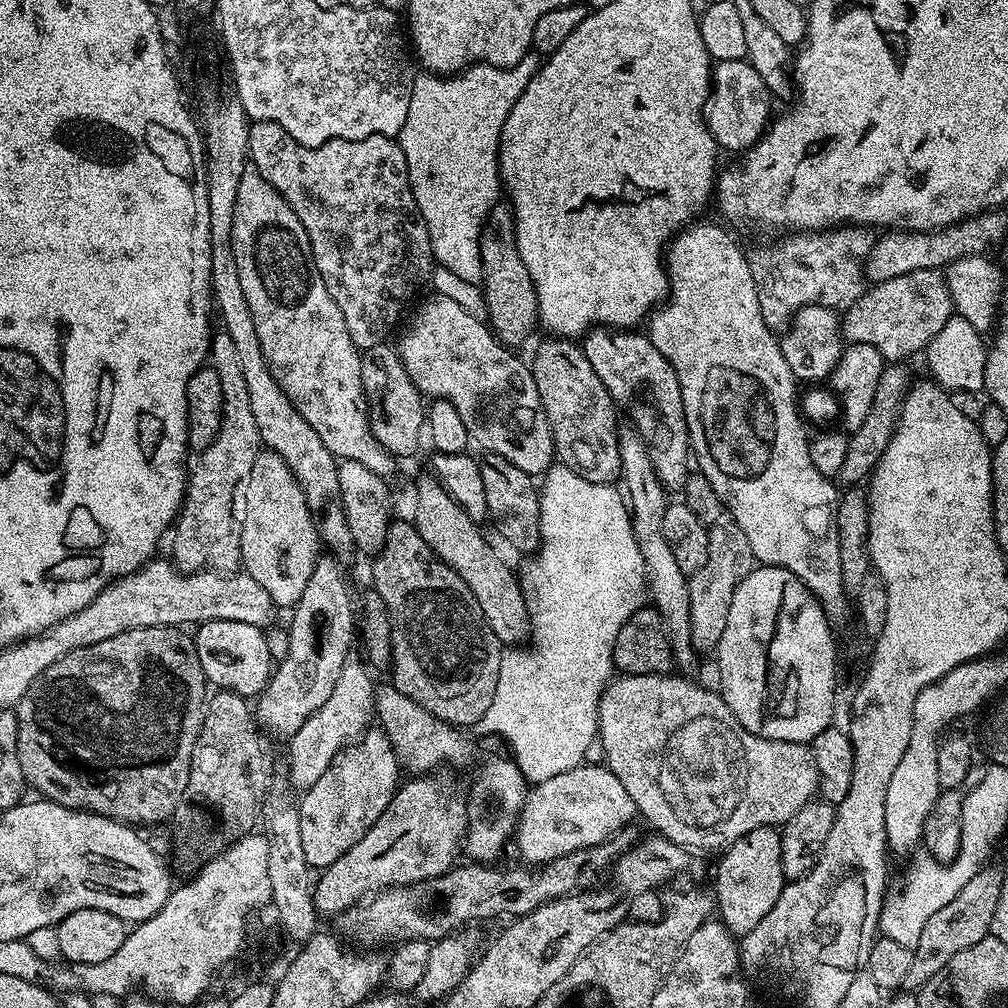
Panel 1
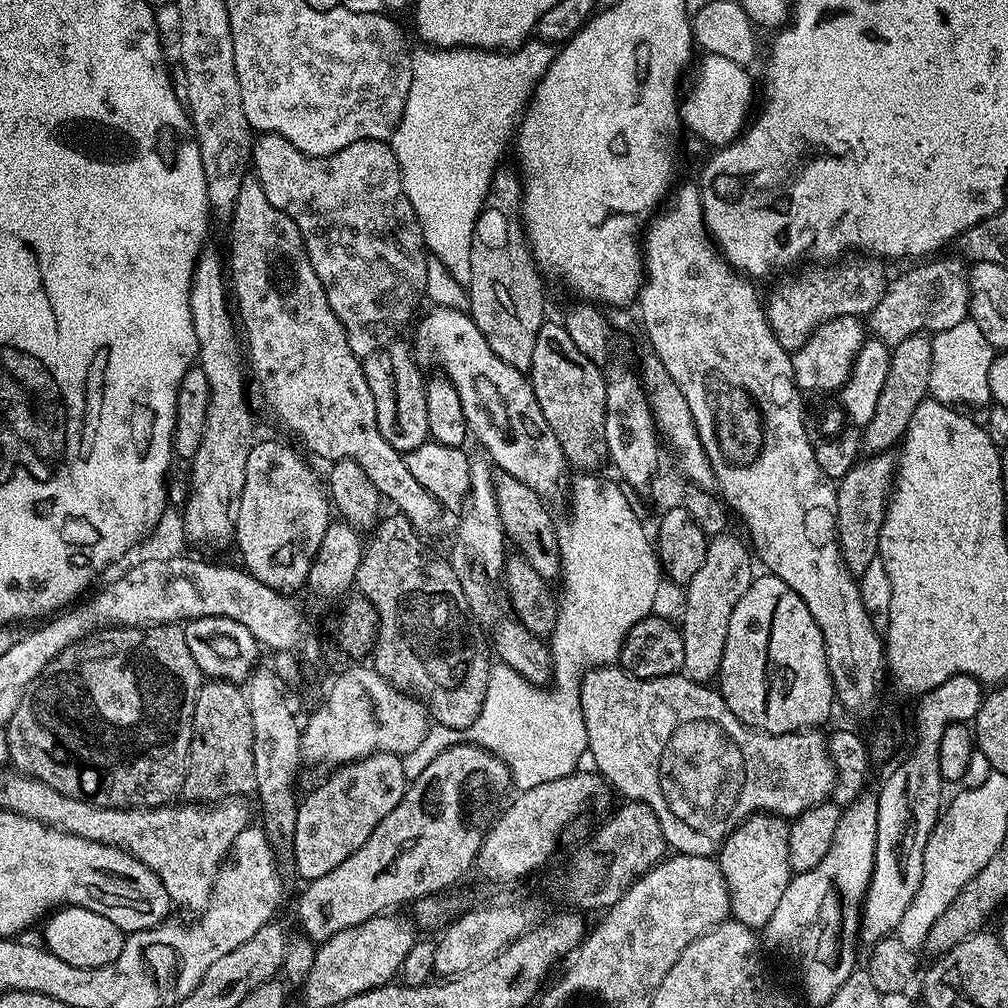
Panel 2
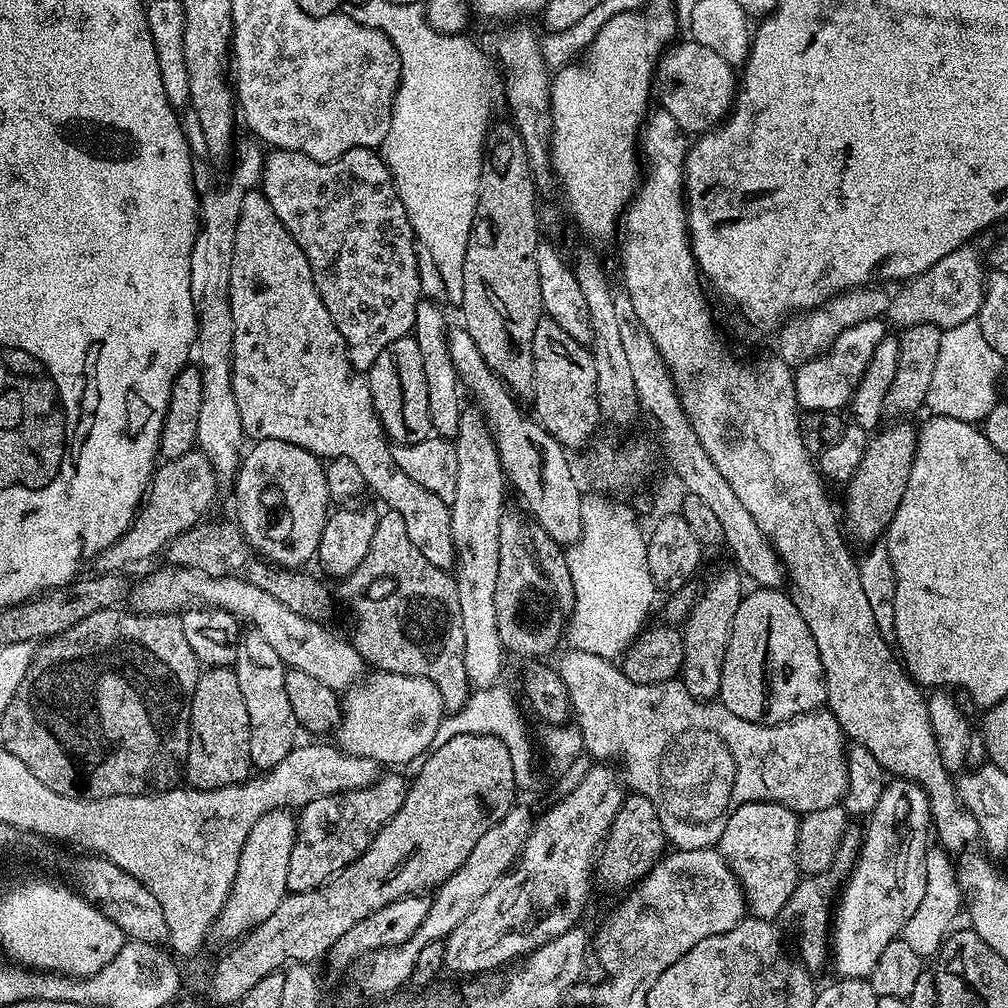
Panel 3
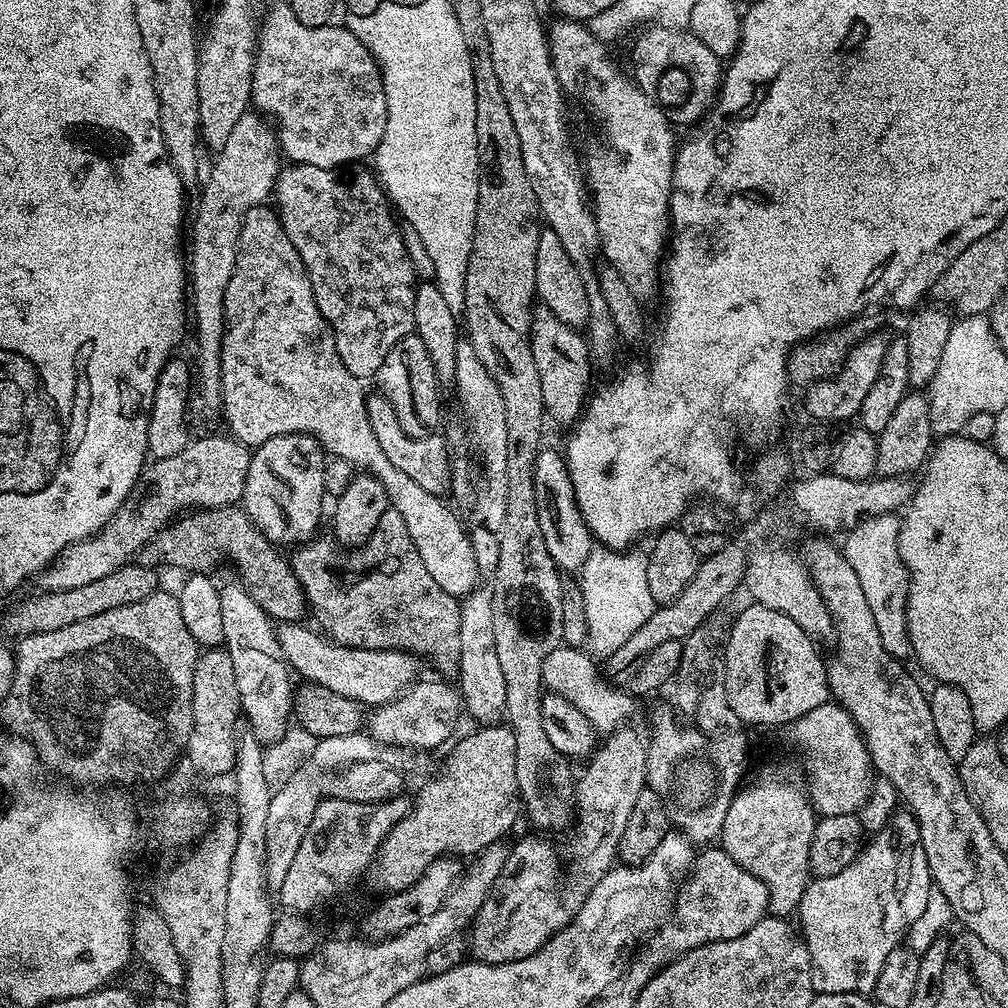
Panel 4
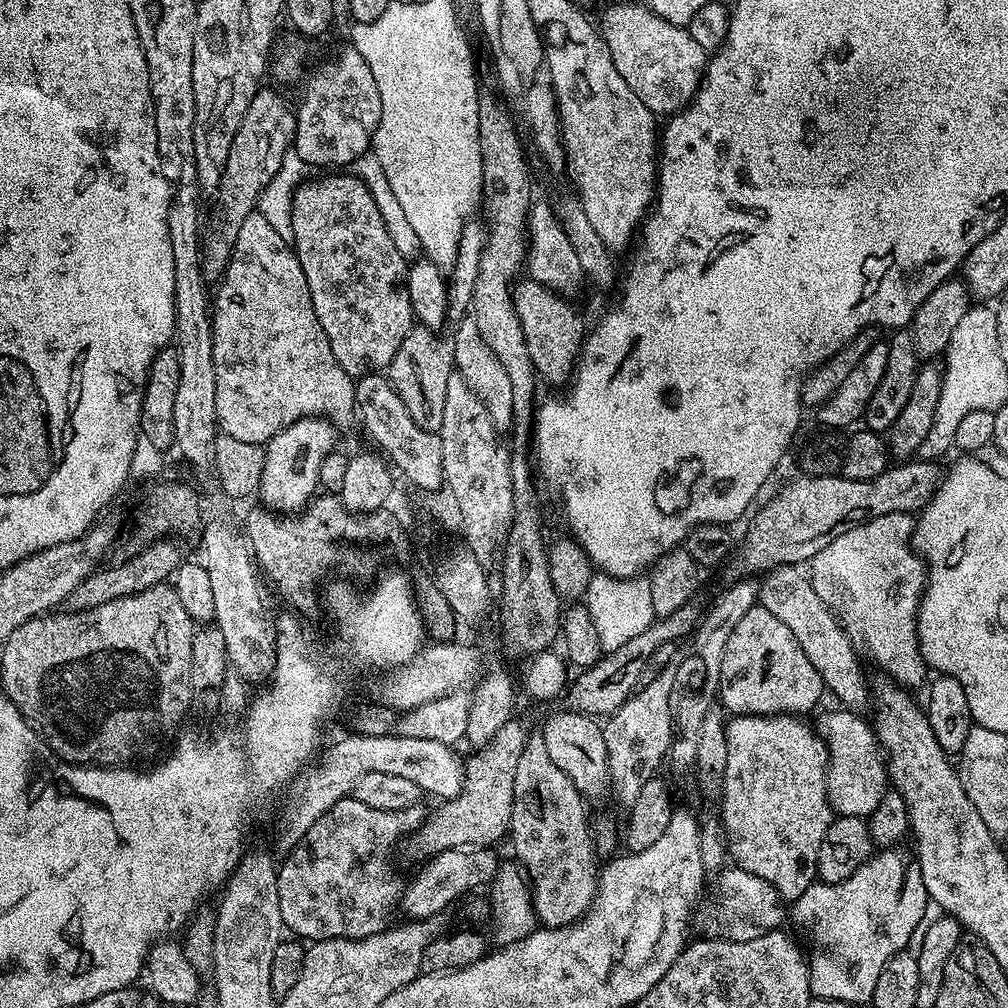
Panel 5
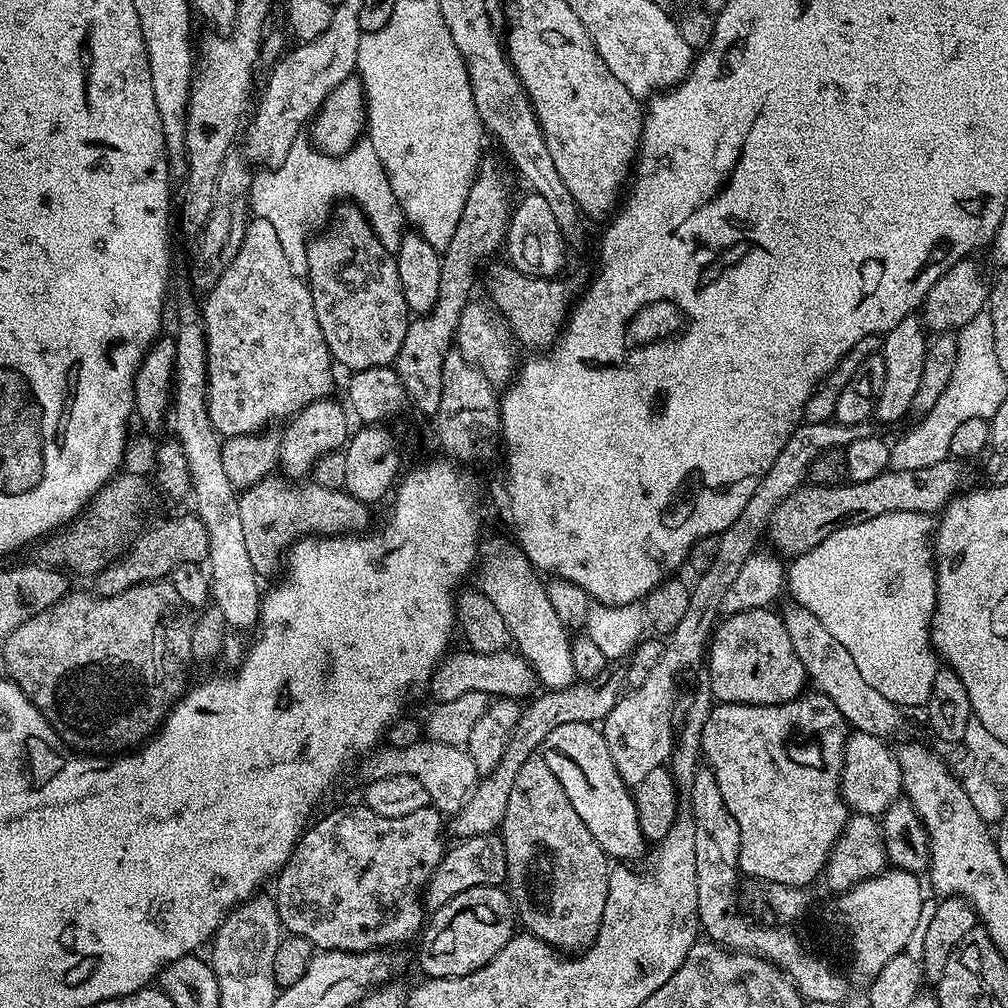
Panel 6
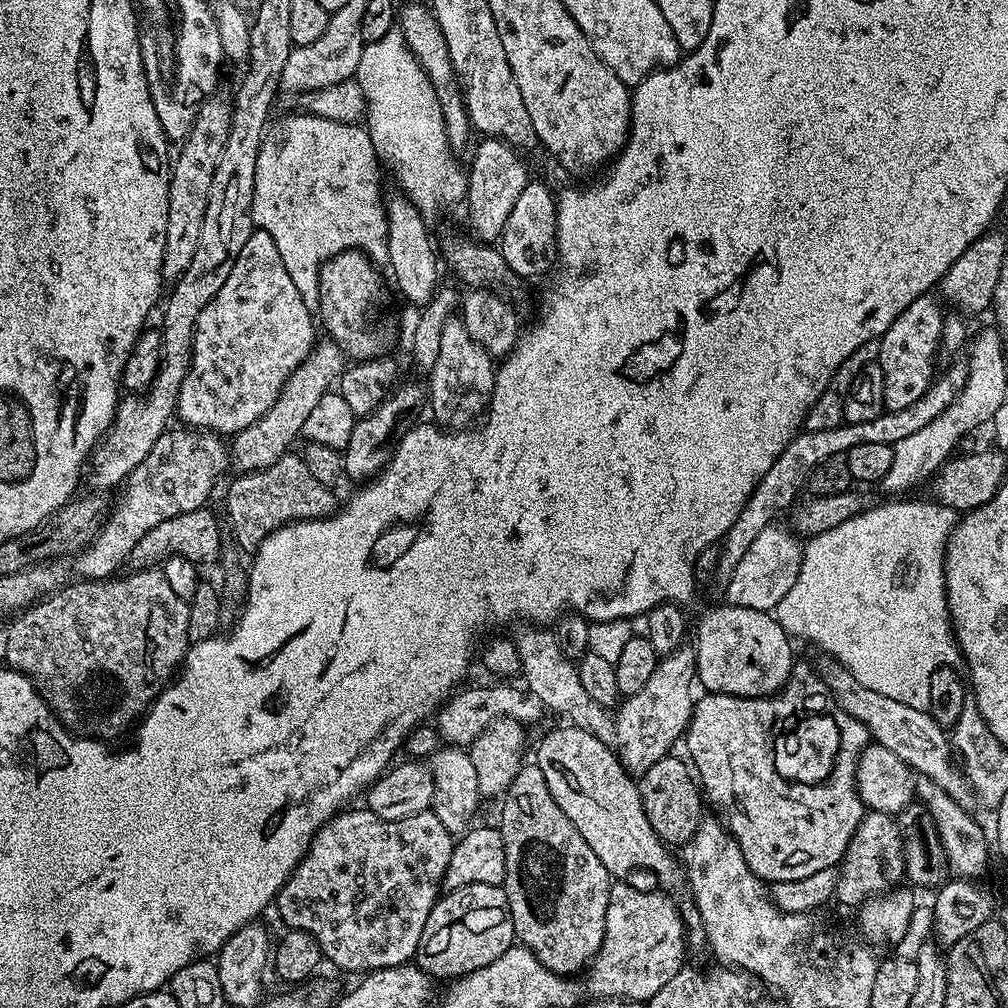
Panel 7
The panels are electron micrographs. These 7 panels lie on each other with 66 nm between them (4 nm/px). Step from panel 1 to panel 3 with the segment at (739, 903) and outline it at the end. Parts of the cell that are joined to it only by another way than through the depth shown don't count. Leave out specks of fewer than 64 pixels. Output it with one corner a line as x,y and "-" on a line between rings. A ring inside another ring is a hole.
763,800
743,804
734,814
730,814
730,822
726,822
726,830
722,830
722,838
718,850
722,858
730,866
730,870
738,878
744,890
746,908
755,919
775,921
788,905
788,899
794,894
796,885
802,879
802,873
796,867
796,843
800,816
786,806

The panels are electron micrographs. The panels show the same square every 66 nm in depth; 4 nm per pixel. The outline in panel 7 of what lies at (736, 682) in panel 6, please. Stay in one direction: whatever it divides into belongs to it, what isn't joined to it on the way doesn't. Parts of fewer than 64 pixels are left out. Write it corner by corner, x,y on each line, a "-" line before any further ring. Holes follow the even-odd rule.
727,602
721,608
712,608
696,624
696,680
704,687
705,693
717,692
727,696
745,696
771,698
783,688
792,673
794,657
792,644
787,632
777,622
772,612
759,612
747,606
737,606

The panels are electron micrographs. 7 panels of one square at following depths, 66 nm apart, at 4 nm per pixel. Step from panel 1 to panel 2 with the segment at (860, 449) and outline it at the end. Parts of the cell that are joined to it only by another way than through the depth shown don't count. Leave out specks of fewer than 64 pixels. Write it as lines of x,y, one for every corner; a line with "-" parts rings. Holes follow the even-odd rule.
924,334
911,336
893,347
889,373
877,401
877,409
861,429
861,451
865,455
891,451
904,437
914,410
929,393
930,364
933,362
931,339

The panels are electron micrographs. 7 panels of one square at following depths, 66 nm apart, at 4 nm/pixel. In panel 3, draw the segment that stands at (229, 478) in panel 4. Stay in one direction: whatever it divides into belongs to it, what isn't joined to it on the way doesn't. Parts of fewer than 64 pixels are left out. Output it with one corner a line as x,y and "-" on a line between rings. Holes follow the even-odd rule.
199,450
182,454
182,458
164,460
152,474
152,483
148,485
148,491
136,510
132,525
95,557
94,564
100,567
97,569
101,573
120,572
127,564
148,560
175,536
201,523
209,515
208,507
216,500
216,483
218,477
212,463

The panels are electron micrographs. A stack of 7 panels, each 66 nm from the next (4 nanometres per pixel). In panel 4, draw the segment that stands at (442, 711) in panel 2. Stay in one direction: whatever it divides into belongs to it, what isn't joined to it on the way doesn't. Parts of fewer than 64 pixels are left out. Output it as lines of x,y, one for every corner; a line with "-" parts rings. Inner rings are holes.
389,506
386,514
382,514
382,518
378,518
378,526
370,534
370,538
364,544
359,545
355,549
353,556
340,556
341,549
338,547
337,541
332,538
328,540
313,539
311,542
305,542
295,549
296,552
290,556
291,568
298,578
298,582
302,586
306,597
307,607
316,615
315,623
322,629
323,635
328,639
336,641
337,644
346,646
347,648
393,648
397,652
408,652
417,658
429,656
432,660
437,660
440,664
455,665
460,659
460,606
461,601
457,597
446,594
446,590
442,590
442,586
438,586
438,582
434,582
430,570
426,570
426,566
422,566
422,557
418,554
418,550
414,550
414,542
410,538
410,534
406,530
406,522
402,519
402,514
398,514
398,510
394,510
-
340,572
352,572
352,577
347,580
346,577
340,576

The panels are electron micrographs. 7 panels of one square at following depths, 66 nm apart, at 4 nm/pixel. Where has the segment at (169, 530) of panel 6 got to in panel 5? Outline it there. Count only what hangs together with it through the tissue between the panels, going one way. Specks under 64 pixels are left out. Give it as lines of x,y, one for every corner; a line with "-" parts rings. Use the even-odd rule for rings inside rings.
161,538
153,542
149,548
143,548
138,555
130,556
126,560
113,563
113,568
104,566
99,570
92,572
90,578
86,578
86,582
79,584
79,586
70,593
66,601
67,607
74,612
94,610
94,606
106,606
106,602
114,602
118,598
126,598
132,594
142,594
142,590
150,590
154,586
165,583
182,563
180,548
176,544
179,543
173,542
168,538

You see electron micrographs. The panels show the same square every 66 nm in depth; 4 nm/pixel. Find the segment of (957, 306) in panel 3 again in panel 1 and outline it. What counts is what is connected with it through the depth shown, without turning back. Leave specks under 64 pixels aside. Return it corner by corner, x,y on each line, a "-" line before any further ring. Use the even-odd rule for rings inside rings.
941,269
914,270
902,278
872,284
858,302
842,312
842,336
848,344
874,346
885,361
904,362
915,352
923,353
928,343
954,314
950,290

